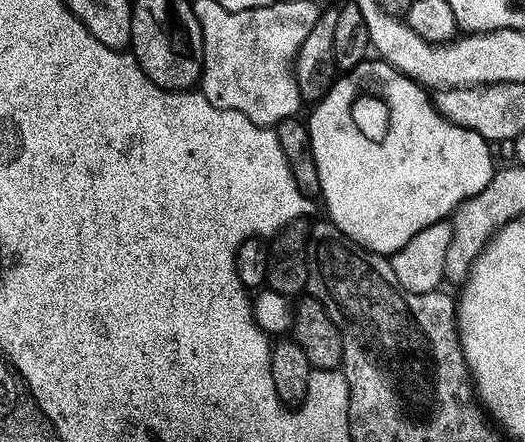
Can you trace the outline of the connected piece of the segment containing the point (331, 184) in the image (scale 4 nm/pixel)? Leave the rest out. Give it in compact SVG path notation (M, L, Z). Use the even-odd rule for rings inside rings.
M367 59L355 69L343 72L311 109L314 110L311 111L310 117L308 116L308 124L312 139L312 155L316 159L316 167L320 175L320 187L322 188L320 197L321 200L326 200L326 209L330 212L327 213L329 220L333 221L342 236L352 239L355 245L363 245L373 253L389 255L400 251L400 247L404 247L404 243L408 243L408 239L412 239L416 231L424 231L424 227L432 223L447 220L460 203L464 203L472 195L480 195L480 191L484 191L484 187L488 187L488 183L494 178L496 164L494 165L494 157L490 154L491 142L476 135L476 131L460 127L442 116L435 109L431 94L417 81L405 77L399 69L393 69L387 61Z

